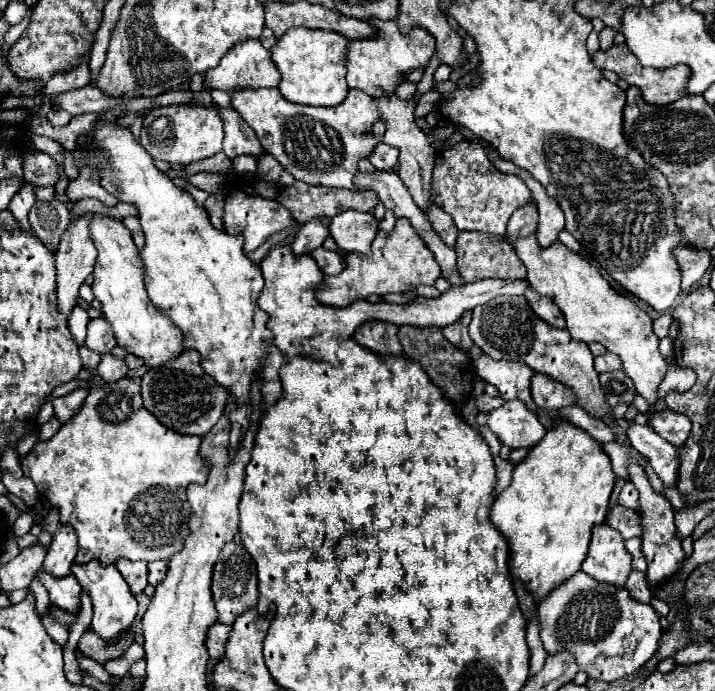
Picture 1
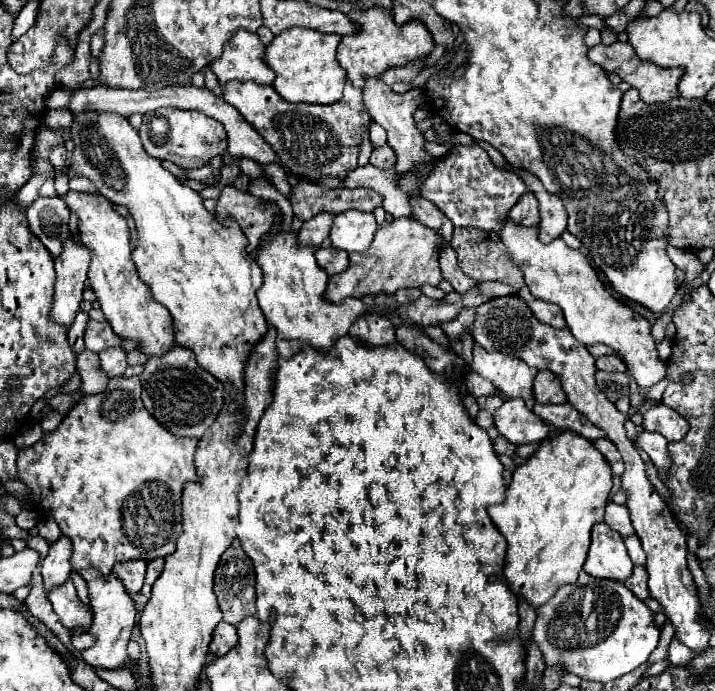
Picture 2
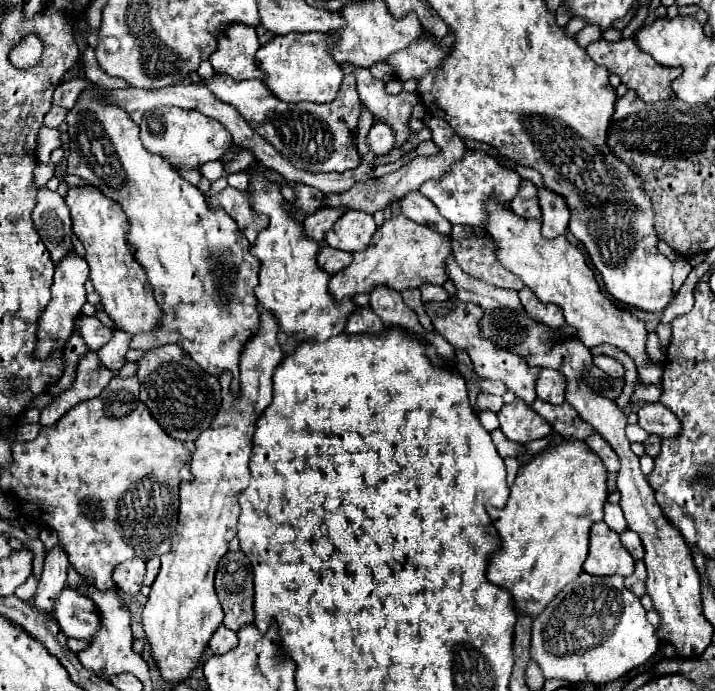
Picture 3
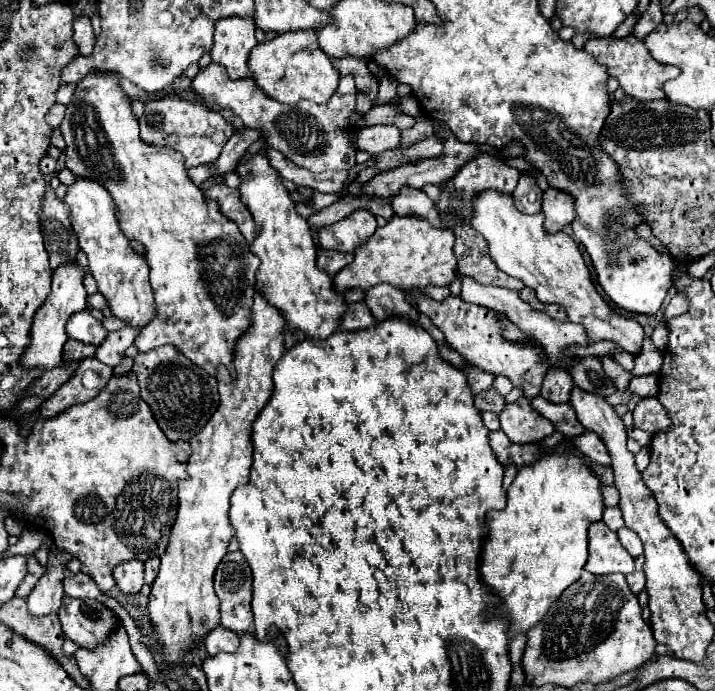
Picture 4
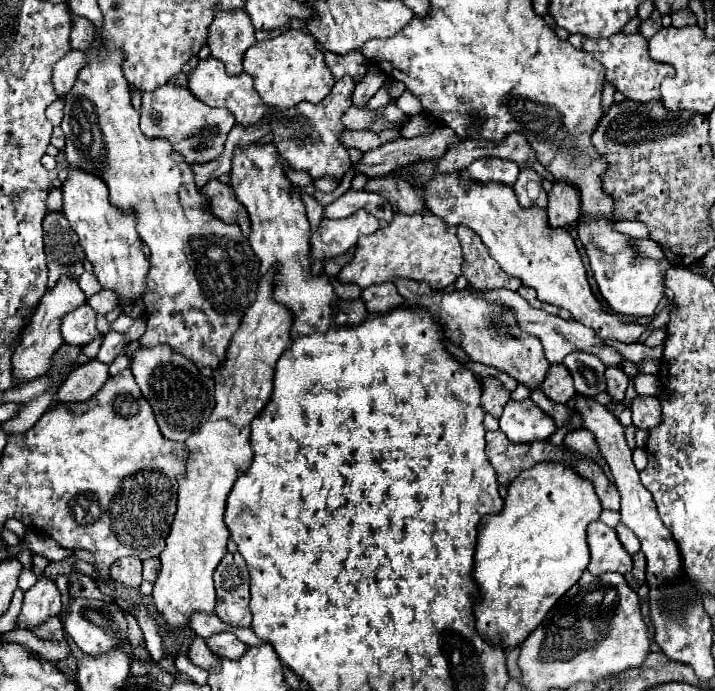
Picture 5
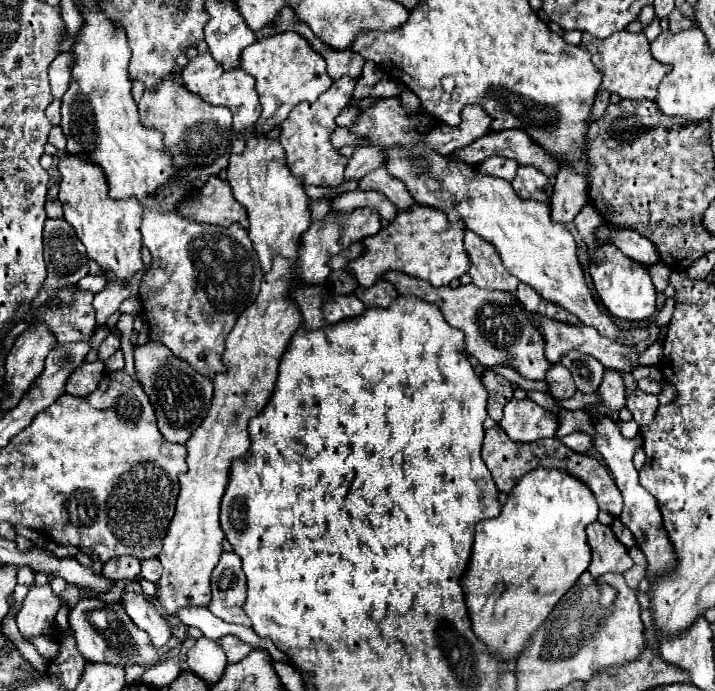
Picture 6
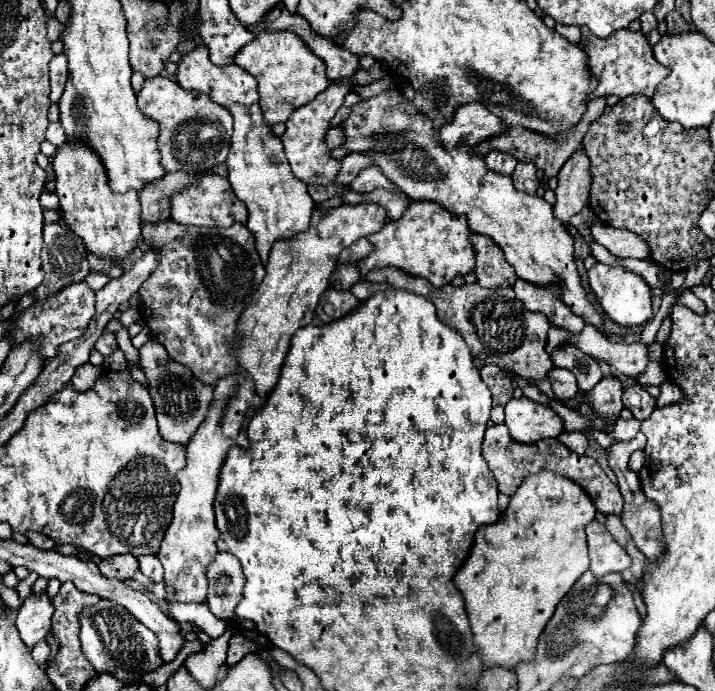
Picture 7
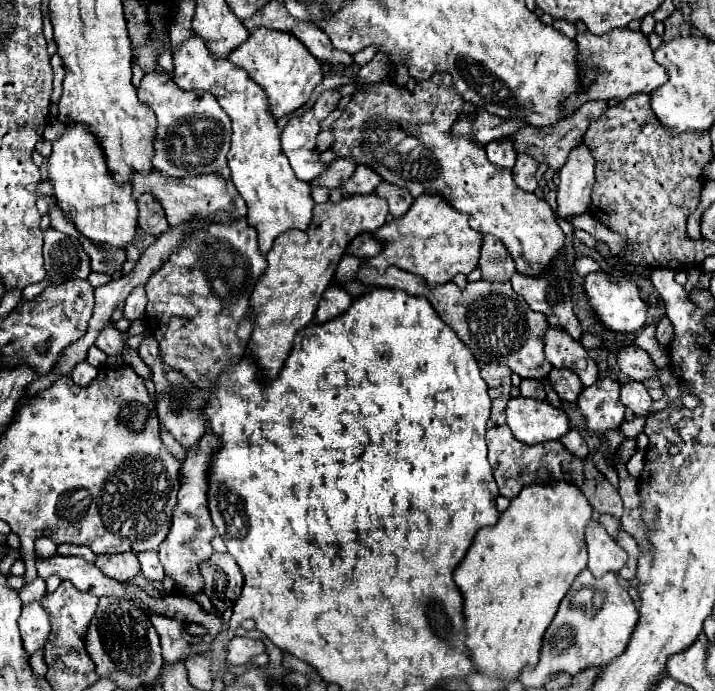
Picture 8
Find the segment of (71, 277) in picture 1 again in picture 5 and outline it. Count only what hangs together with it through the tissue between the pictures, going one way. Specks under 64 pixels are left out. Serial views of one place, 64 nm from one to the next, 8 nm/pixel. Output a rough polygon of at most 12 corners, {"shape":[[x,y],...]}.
{"shape":[[62,276],[40,300],[12,356],[16,386],[44,376],[64,344],[62,318],[86,304]]}

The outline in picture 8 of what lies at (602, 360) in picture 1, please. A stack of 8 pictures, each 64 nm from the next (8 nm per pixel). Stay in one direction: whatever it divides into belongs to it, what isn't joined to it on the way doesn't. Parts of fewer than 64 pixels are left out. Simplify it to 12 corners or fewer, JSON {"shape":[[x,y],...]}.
{"shape":[[598,380],[580,394],[580,410],[596,434],[624,420],[620,384]]}

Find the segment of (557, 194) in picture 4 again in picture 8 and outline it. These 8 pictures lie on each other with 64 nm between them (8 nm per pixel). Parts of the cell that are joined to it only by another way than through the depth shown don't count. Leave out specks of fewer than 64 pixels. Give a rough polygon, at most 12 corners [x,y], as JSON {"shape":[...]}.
{"shape":[[586,144],[574,148],[560,170],[560,218],[584,214],[594,184]]}

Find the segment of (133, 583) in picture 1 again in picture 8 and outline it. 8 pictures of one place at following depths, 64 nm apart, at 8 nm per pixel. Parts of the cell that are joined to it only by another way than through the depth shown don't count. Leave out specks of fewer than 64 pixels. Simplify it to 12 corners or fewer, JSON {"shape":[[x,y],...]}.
{"shape":[[134,552],[102,554],[94,562],[108,578],[132,580],[140,572]]}

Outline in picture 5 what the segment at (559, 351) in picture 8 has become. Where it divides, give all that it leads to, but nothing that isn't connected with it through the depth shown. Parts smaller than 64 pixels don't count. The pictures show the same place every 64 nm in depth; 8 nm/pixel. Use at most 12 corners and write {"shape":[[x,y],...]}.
{"shape":[[594,354],[564,358],[578,394],[606,392],[606,366]]}

